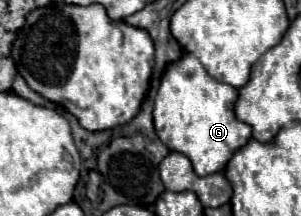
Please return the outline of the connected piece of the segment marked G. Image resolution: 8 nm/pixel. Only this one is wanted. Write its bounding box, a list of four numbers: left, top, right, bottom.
[153,53,251,175]

